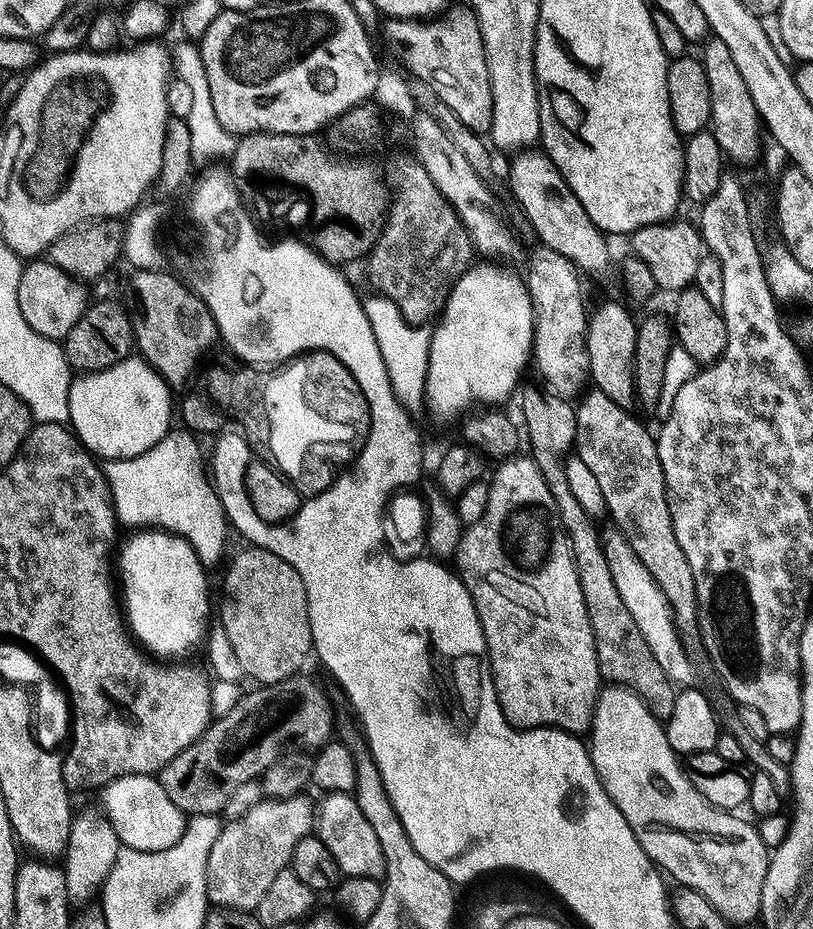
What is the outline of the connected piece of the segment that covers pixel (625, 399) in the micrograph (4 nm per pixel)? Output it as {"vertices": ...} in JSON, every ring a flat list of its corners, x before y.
{"vertices":[[608,300,587,317,587,375,592,384,620,407,631,409,637,403,635,388,635,344,637,321,616,300]]}

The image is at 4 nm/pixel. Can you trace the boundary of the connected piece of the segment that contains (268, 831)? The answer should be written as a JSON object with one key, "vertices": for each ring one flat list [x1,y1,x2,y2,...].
{"vertices":[[306,797,265,798,242,818,221,827,208,859,208,899,215,907,251,912,262,902,262,894,270,890,274,878,291,865,295,846,313,831,314,804]]}

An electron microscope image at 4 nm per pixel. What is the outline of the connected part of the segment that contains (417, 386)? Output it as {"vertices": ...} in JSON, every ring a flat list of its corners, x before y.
{"vertices":[[372,294,369,300,363,301,363,305,366,318,374,330,378,350,382,350,382,358,386,362,386,370,390,374,392,389,408,411,418,412,418,409,423,409,425,403,429,329,408,323,406,317,398,310,398,306,385,296]]}

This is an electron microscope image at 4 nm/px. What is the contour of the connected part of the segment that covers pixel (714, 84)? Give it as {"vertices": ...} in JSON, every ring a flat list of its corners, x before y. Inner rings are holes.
{"vertices":[[712,38,704,46,702,63,706,70,706,80,710,86,710,102,712,103,710,129,712,134,717,139,723,155,729,161,732,159,736,164,752,164,756,160,757,163,762,156,760,112,750,98,750,90,746,90,746,82,742,80,742,74,738,74,738,66,734,64,734,58,730,58,730,50,726,50,726,42]]}

